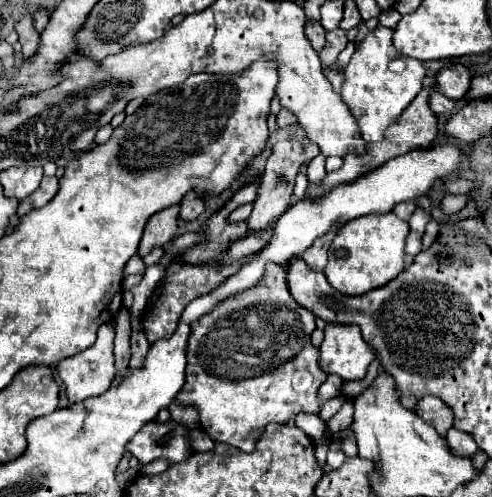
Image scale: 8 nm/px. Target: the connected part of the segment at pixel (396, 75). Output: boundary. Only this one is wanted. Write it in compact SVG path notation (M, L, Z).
M377 26L357 46L351 62L345 68L345 82L341 98L357 120L365 142L381 142L385 130L397 122L411 100L421 92L425 68L421 60L411 60L393 48L393 30Z

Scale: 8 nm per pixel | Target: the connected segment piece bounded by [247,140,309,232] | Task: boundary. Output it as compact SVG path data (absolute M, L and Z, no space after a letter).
M279 140L273 146L273 154L267 160L265 172L261 176L261 186L257 192L257 198L253 202L253 212L247 218L247 226L253 232L263 232L267 226L271 226L291 204L291 196L293 196L293 186L295 186L295 176L301 168L303 162L307 162L307 152L305 146L299 140Z

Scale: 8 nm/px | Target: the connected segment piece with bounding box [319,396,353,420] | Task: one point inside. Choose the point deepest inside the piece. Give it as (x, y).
(330, 407)

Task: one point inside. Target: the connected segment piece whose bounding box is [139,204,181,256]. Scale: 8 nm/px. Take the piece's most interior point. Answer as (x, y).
(160, 229)

